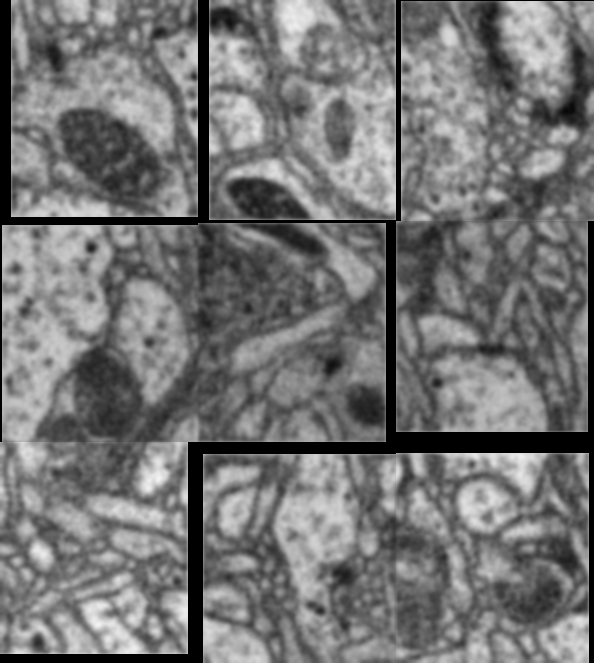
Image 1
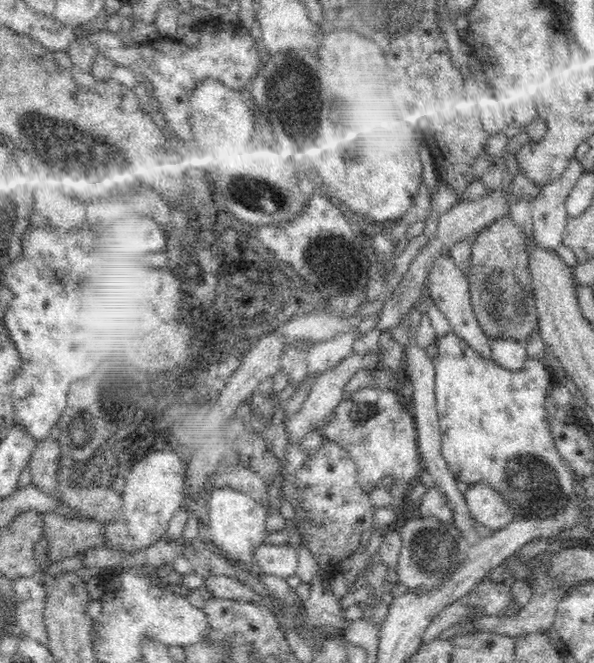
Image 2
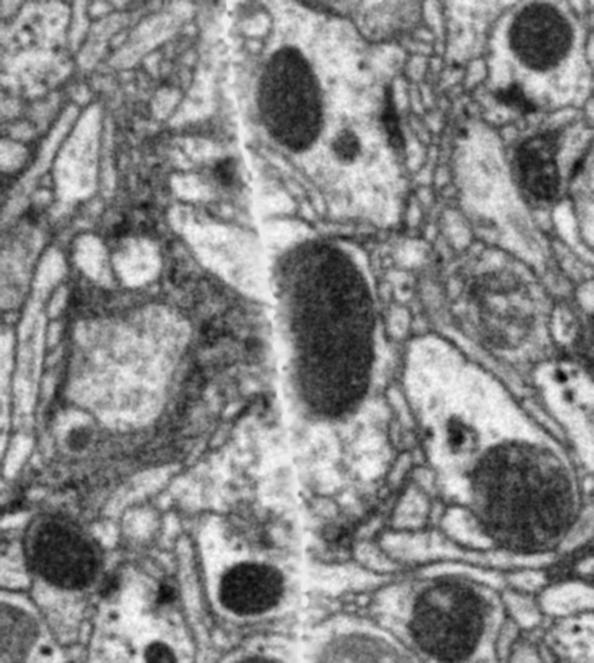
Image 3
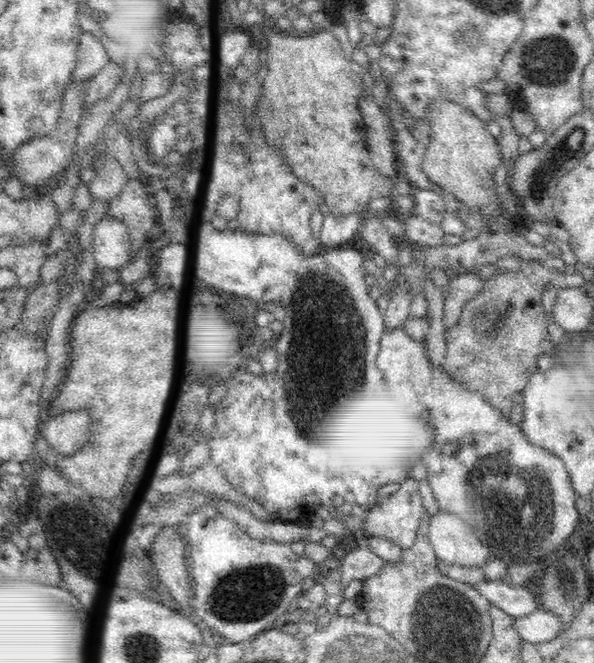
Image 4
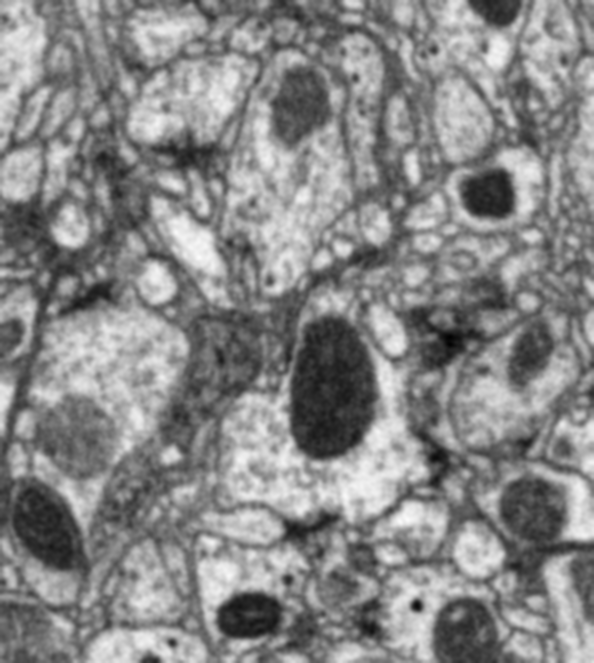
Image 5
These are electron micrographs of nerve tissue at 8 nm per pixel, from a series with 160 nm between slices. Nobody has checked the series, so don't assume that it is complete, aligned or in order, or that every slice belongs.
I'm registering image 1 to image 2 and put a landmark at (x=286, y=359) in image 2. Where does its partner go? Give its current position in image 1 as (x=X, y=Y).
(x=264, y=366)

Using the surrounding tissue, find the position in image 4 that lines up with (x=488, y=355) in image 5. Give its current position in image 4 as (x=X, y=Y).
(x=461, y=351)

